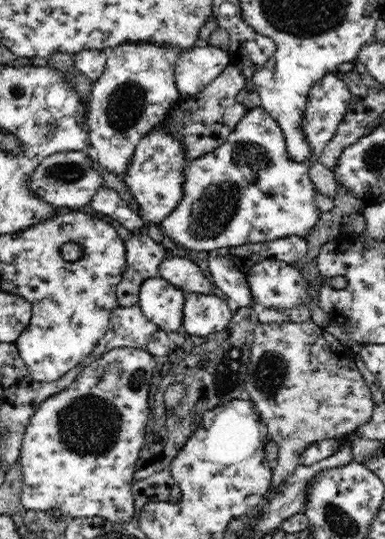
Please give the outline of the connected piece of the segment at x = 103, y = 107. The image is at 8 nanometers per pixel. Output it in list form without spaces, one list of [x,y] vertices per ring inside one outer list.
[[[124,43],[113,48],[104,48],[108,61],[103,74],[93,83],[88,105],[88,137],[96,163],[110,173],[122,177],[128,167],[138,142],[148,132],[164,121],[166,115],[175,107],[180,95],[175,84],[175,65],[183,51],[172,47],[157,47],[148,43]]]

